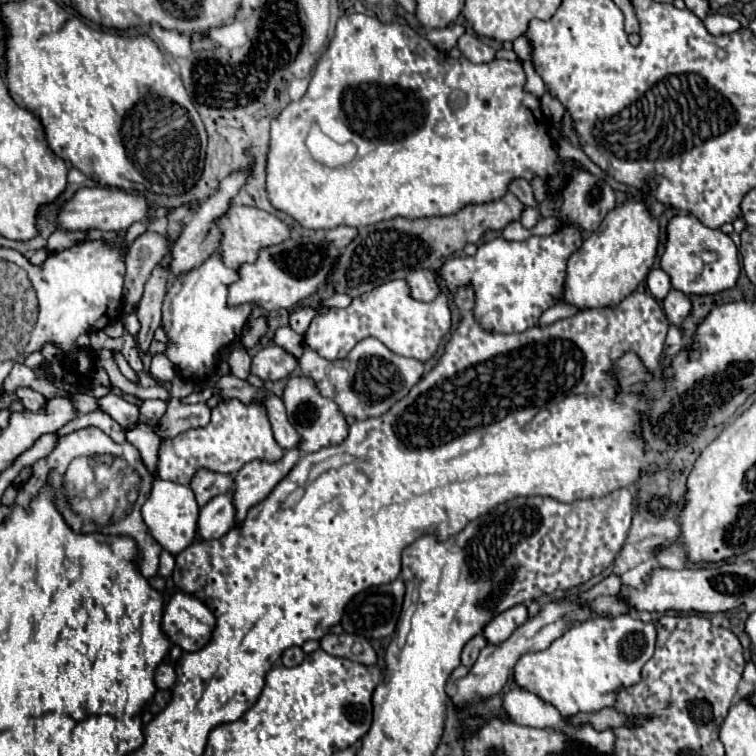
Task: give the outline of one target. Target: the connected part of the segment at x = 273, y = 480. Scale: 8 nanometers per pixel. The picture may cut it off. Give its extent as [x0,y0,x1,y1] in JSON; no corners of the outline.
[233,450,299,524]

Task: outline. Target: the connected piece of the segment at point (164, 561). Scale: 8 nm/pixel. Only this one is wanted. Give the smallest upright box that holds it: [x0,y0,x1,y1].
[159,552,175,578]

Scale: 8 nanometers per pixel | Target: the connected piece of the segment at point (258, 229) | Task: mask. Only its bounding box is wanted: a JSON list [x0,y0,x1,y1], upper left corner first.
[215,206,289,268]

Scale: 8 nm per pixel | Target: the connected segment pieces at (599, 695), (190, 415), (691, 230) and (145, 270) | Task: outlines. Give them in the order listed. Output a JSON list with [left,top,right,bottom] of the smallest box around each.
[[513,614,655,716],[155,400,209,438],[661,214,741,296],[125,230,171,286]]

